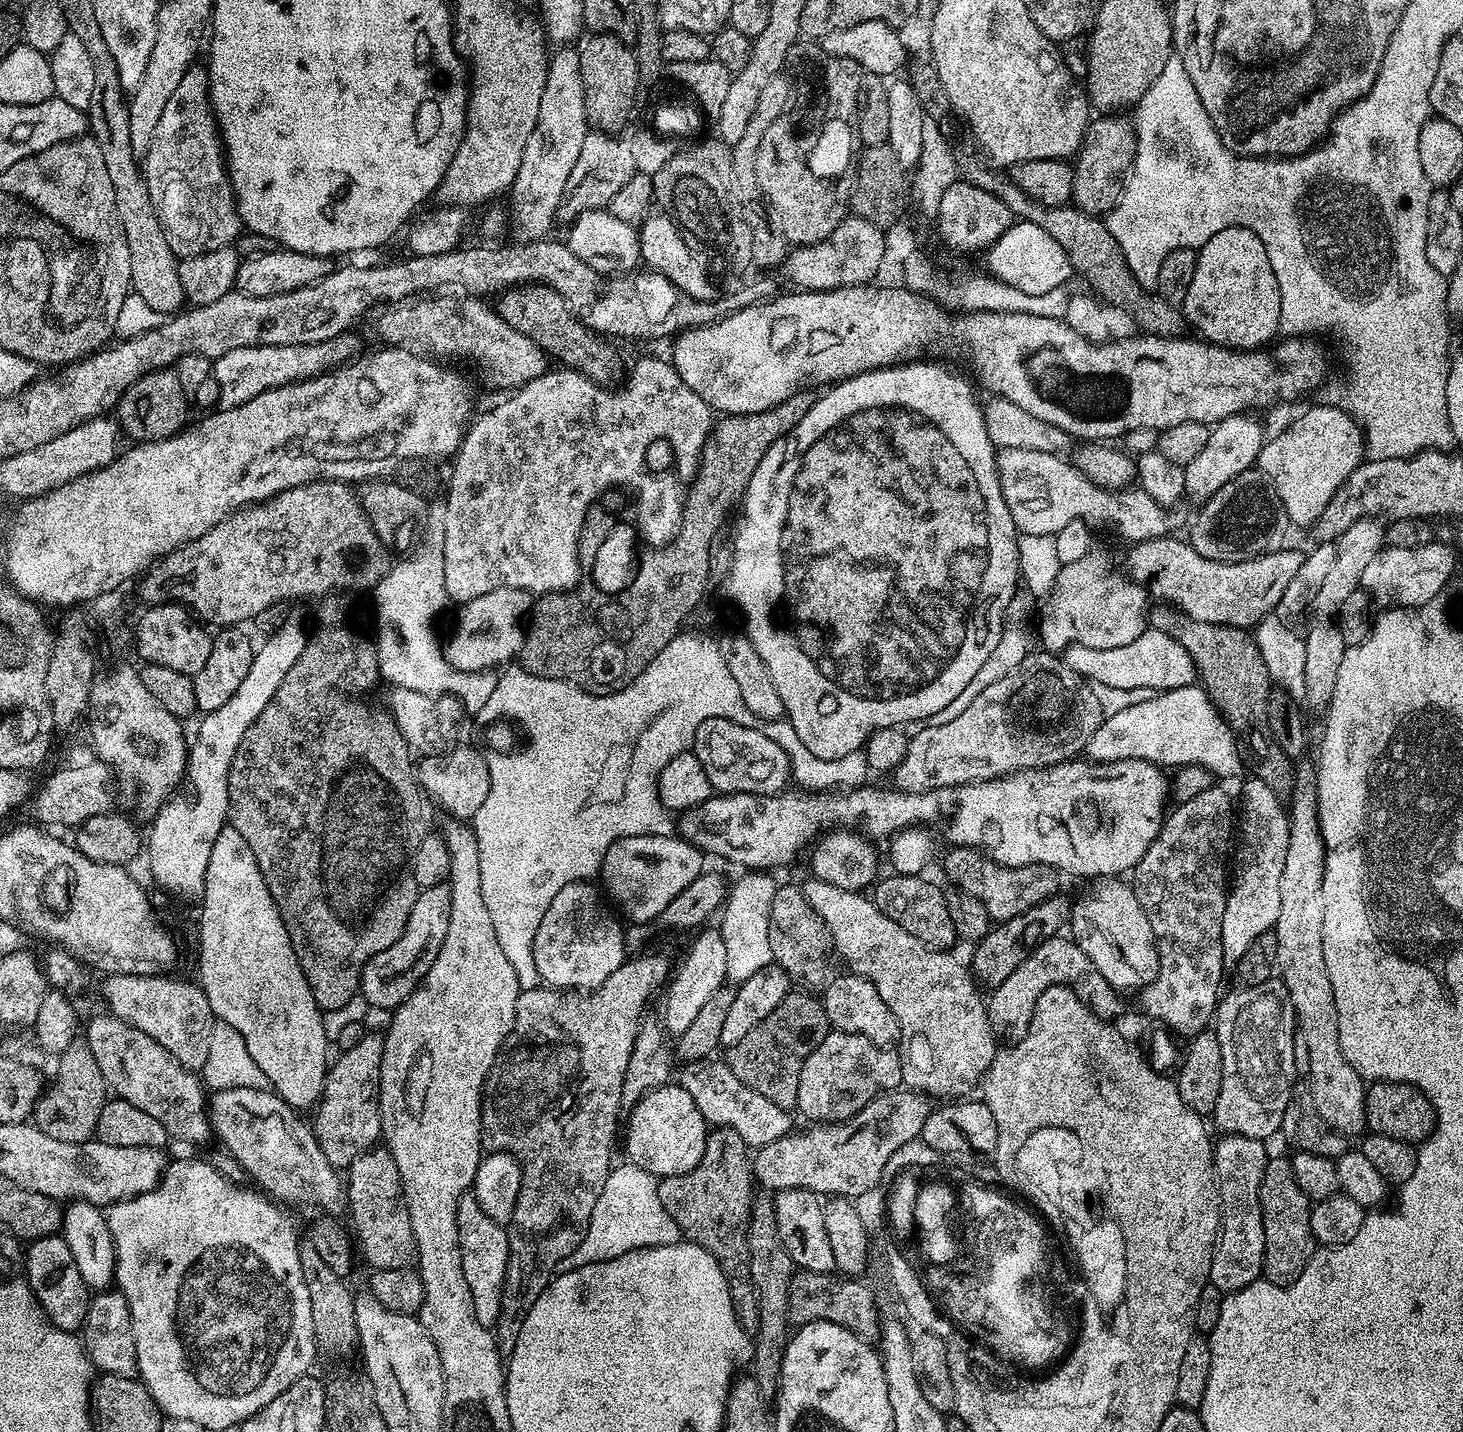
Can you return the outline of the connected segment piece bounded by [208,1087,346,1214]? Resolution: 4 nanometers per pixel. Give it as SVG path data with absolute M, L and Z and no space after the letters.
M267 1087L263 1088L222 1088L211 1093L210 1099L208 1100L208 1122L212 1126L215 1139L221 1140L224 1143L223 1151L227 1155L234 1157L240 1164L240 1167L244 1169L245 1173L249 1177L253 1176L257 1180L259 1187L263 1189L265 1193L271 1199L277 1202L283 1202L285 1205L288 1204L317 1204L320 1208L325 1208L325 1213L336 1214L339 1208L343 1209L346 1204L346 1184L342 1179L341 1173L337 1169L333 1168L330 1162L326 1162L326 1154L322 1154L322 1146L318 1146L316 1141L316 1133L308 1124L303 1120L303 1115L298 1114L297 1109L291 1108L280 1096L276 1095L275 1092L269 1090Z

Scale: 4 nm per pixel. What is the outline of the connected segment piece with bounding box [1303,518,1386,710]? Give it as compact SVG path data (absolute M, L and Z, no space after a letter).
M1369 518L1359 520L1334 541L1338 555L1335 558L1332 569L1326 574L1318 594L1314 594L1314 602L1308 609L1306 625L1308 632L1303 633L1304 649L1306 650L1306 662L1304 663L1304 690L1303 695L1319 710L1327 709L1330 698L1334 694L1334 686L1338 682L1338 670L1342 667L1345 645L1342 642L1342 630L1336 621L1338 610L1342 610L1342 601L1354 594L1354 590L1360 587L1362 574L1367 564L1373 560L1374 554L1385 547L1384 532L1386 524L1383 519Z

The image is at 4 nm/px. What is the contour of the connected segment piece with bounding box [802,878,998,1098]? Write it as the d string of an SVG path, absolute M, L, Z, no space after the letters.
M817 878L809 879L802 884L802 891L814 914L818 914L818 918L824 923L831 947L840 951L841 958L852 967L849 969L855 975L874 982L878 994L882 994L882 1002L890 1006L898 1022L898 1051L903 1087L914 1092L923 1092L929 1098L967 1097L971 1093L968 1091L983 1081L998 1051L998 1043L996 1044L995 1040L997 1037L991 1022L988 1021L985 997L980 997L981 989L969 965L965 961L963 964L958 957L951 956L951 951L932 948L914 938L914 934L902 930L898 922L882 914L875 899L868 897L867 900L863 891L851 892L831 885L830 882Z

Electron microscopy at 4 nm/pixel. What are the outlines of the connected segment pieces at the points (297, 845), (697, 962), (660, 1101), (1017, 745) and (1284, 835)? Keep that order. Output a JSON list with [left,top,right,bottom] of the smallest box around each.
[[227,594,429,1012],[662,930,728,1038],[622,1082,710,1178],[894,650,1104,792],[1222,778,1290,966]]

